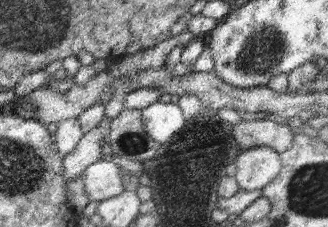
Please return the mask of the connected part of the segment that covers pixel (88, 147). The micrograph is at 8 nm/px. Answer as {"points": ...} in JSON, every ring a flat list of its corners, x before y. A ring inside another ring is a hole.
{"points":[[111,119,102,121,100,125,87,132,78,146,63,157,65,163,65,172,67,183,80,178,93,164,96,164,102,156,102,142,108,143,108,134,110,131]]}

